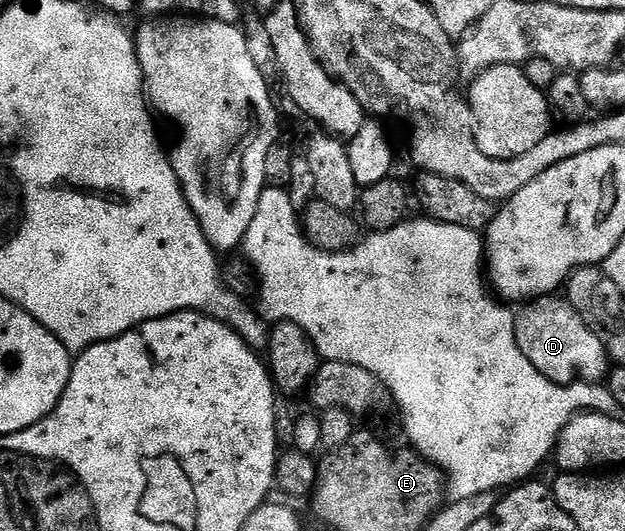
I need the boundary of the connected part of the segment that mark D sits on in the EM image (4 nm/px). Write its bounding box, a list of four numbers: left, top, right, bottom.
[514,294,608,386]

